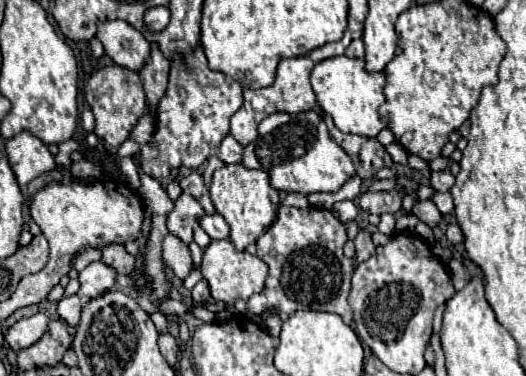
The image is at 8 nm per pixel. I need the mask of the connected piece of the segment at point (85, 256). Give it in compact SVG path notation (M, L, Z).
M85 248L85 250L81 250L81 252L75 256L73 266L81 272L87 264L91 264L91 262L95 262L95 260L99 260L99 258L101 258L101 248Z

